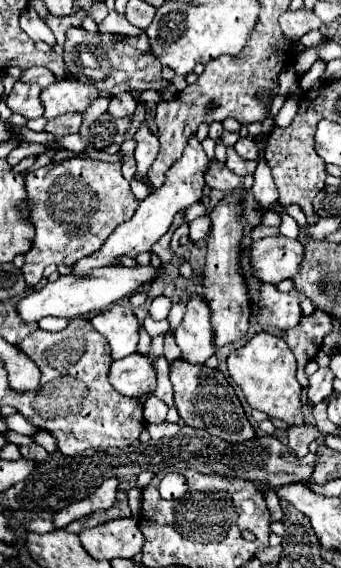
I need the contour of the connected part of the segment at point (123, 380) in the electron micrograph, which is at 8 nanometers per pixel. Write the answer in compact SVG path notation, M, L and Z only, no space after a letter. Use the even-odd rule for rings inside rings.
M132 353L130 357L114 361L110 365L108 379L110 385L126 397L148 395L156 389L156 373L152 371L150 361L140 353Z

